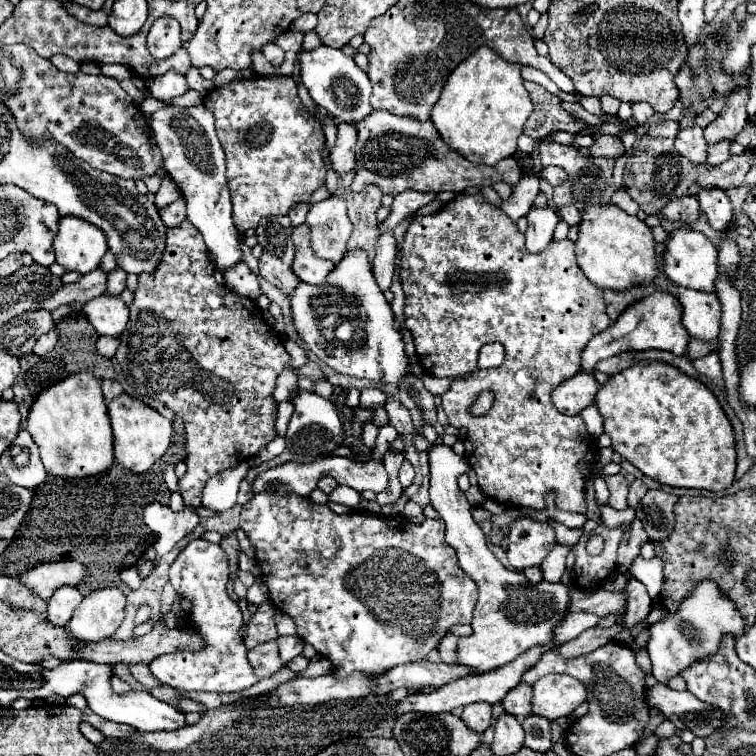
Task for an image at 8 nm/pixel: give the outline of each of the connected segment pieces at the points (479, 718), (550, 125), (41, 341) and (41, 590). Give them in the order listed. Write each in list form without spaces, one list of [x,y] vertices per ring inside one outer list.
[[[471,703],[463,709],[461,719],[477,733],[485,733],[491,725],[491,713],[493,707],[489,703]]]
[[[525,81],[525,89],[529,91],[529,97],[535,105],[527,125],[525,135],[533,139],[543,139],[553,131],[567,131],[567,133],[581,133],[587,129],[587,123],[575,119],[571,113],[567,113],[561,107],[561,99],[557,95],[551,95],[545,87]]]
[[[51,329],[49,333],[45,333],[43,337],[37,339],[37,343],[35,343],[35,347],[33,347],[33,353],[35,353],[35,355],[45,355],[45,353],[49,353],[49,351],[53,349],[55,341],[57,341],[57,331]]]
[[[57,561],[57,563],[39,563],[29,571],[17,575],[17,579],[41,599],[49,599],[55,589],[61,585],[79,585],[85,577],[85,567],[77,561]]]

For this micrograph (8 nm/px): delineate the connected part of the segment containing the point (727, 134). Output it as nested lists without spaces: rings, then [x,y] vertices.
[[[743,77],[739,81],[739,91],[731,95],[729,103],[723,107],[719,117],[705,127],[705,141],[707,145],[715,145],[719,141],[735,141],[735,137],[743,131],[747,123],[747,95],[749,95],[749,77]]]

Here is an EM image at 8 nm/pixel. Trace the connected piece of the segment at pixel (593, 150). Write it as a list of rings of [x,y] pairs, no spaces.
[[[596,133],[595,145],[589,147],[589,153],[595,157],[611,157],[617,159],[625,153],[625,147],[621,140],[614,135]]]

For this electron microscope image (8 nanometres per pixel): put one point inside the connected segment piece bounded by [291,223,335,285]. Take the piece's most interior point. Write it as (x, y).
(307, 266)

